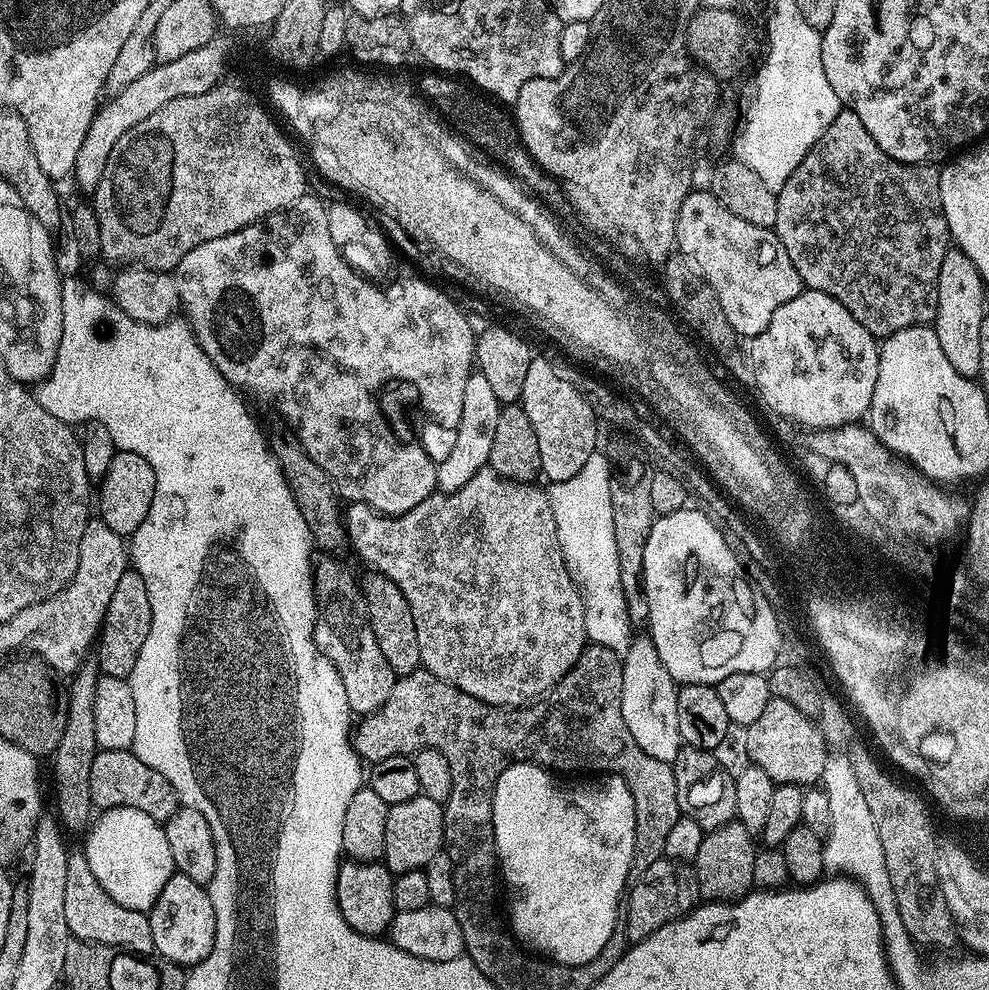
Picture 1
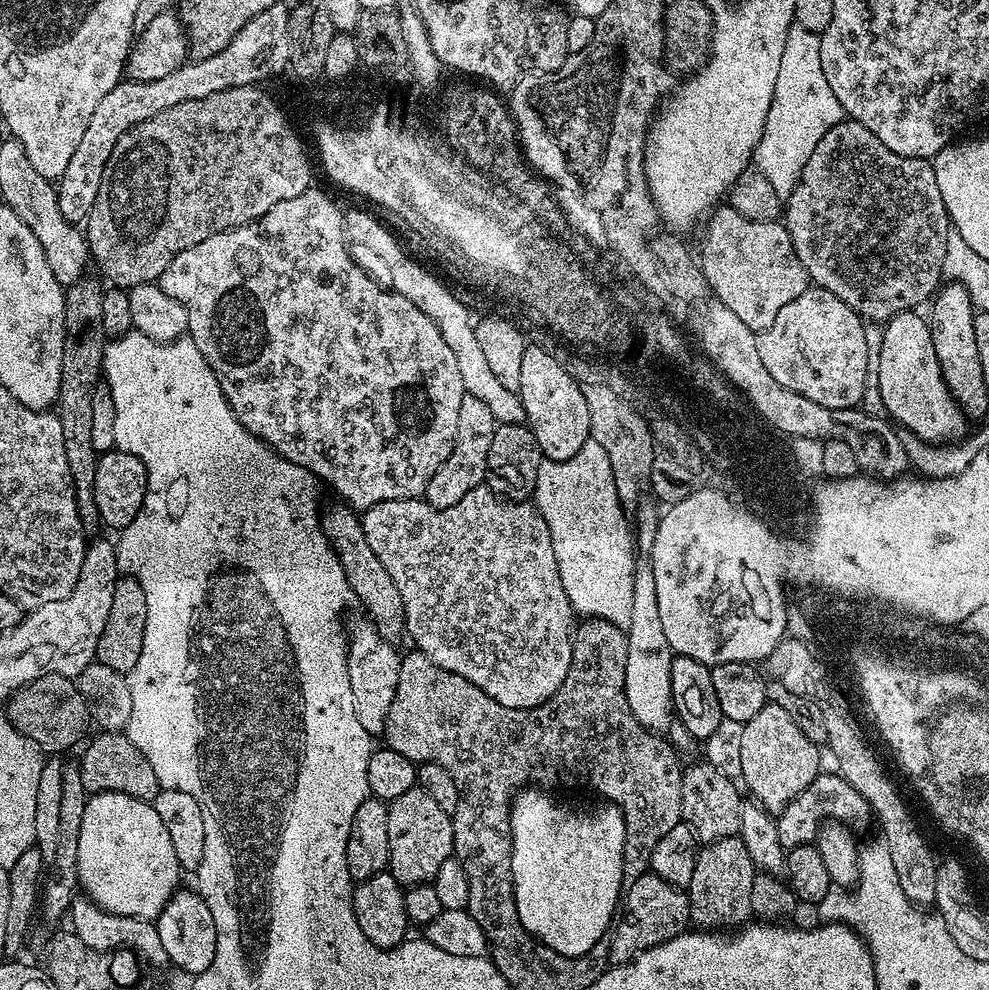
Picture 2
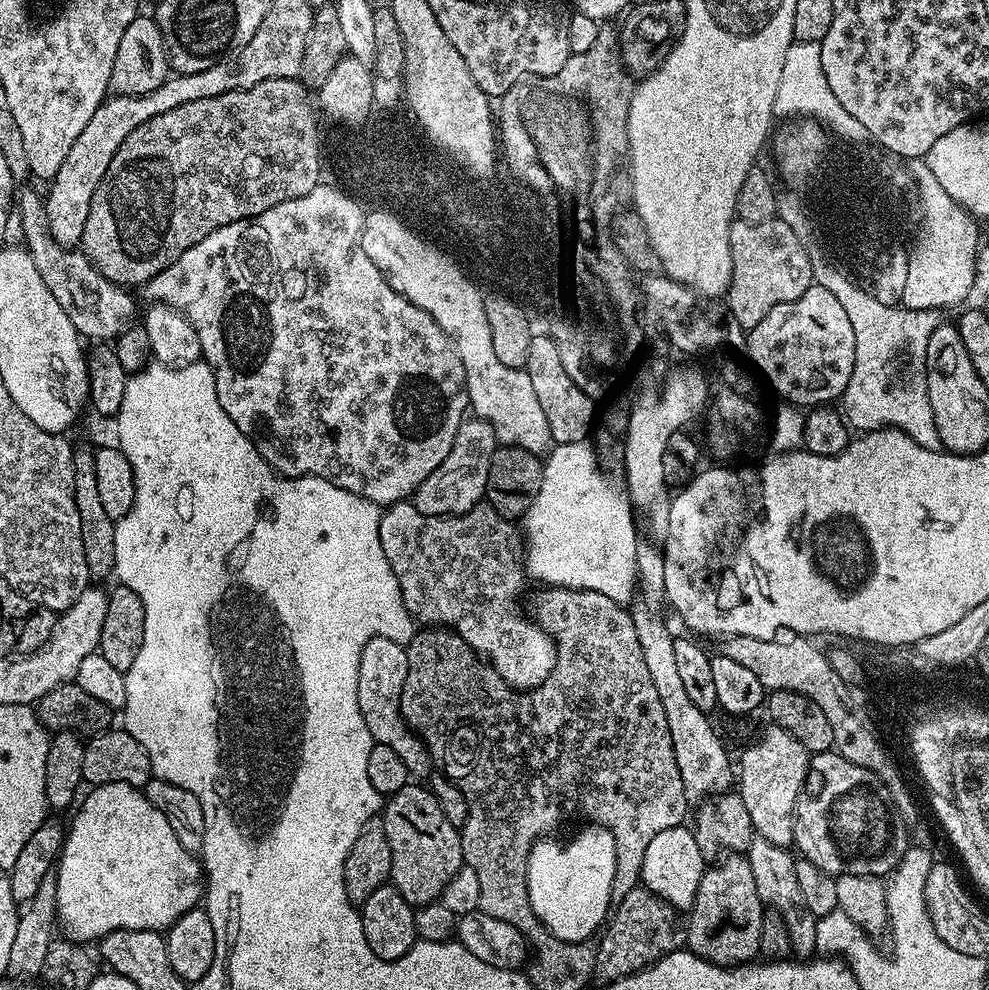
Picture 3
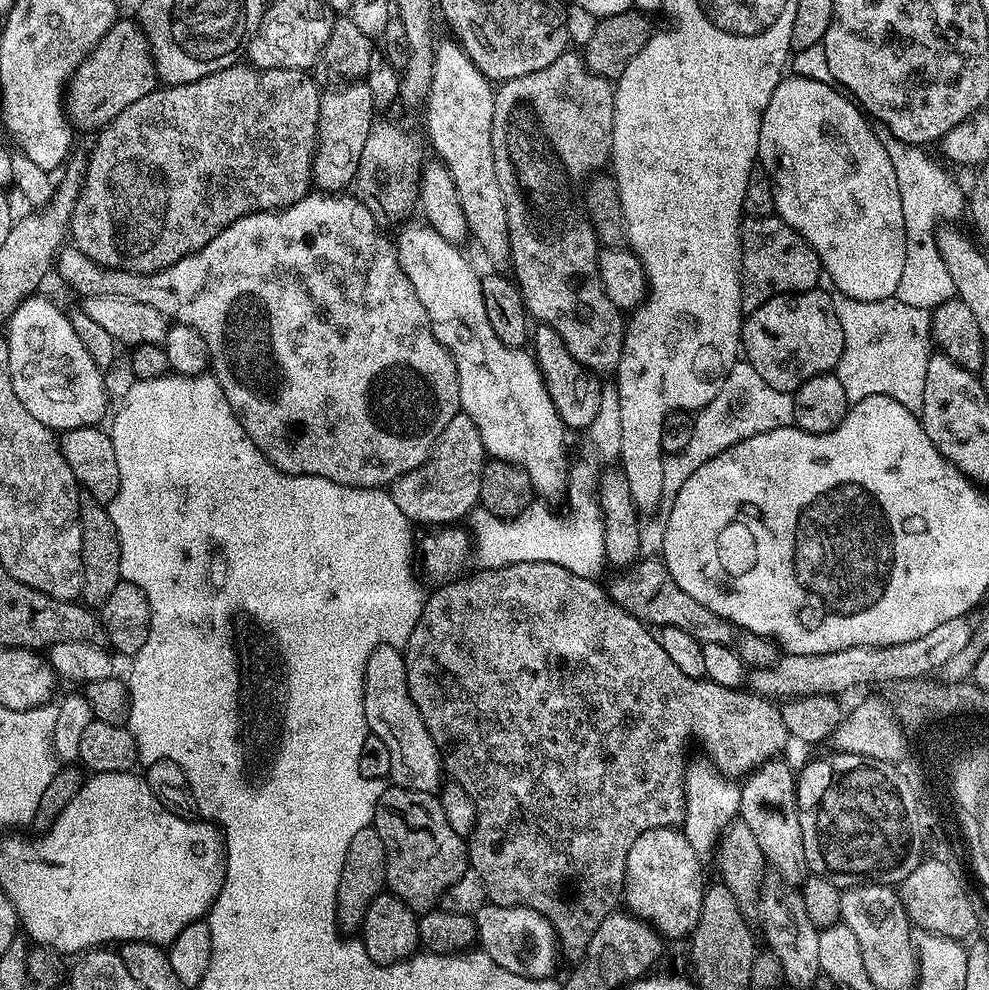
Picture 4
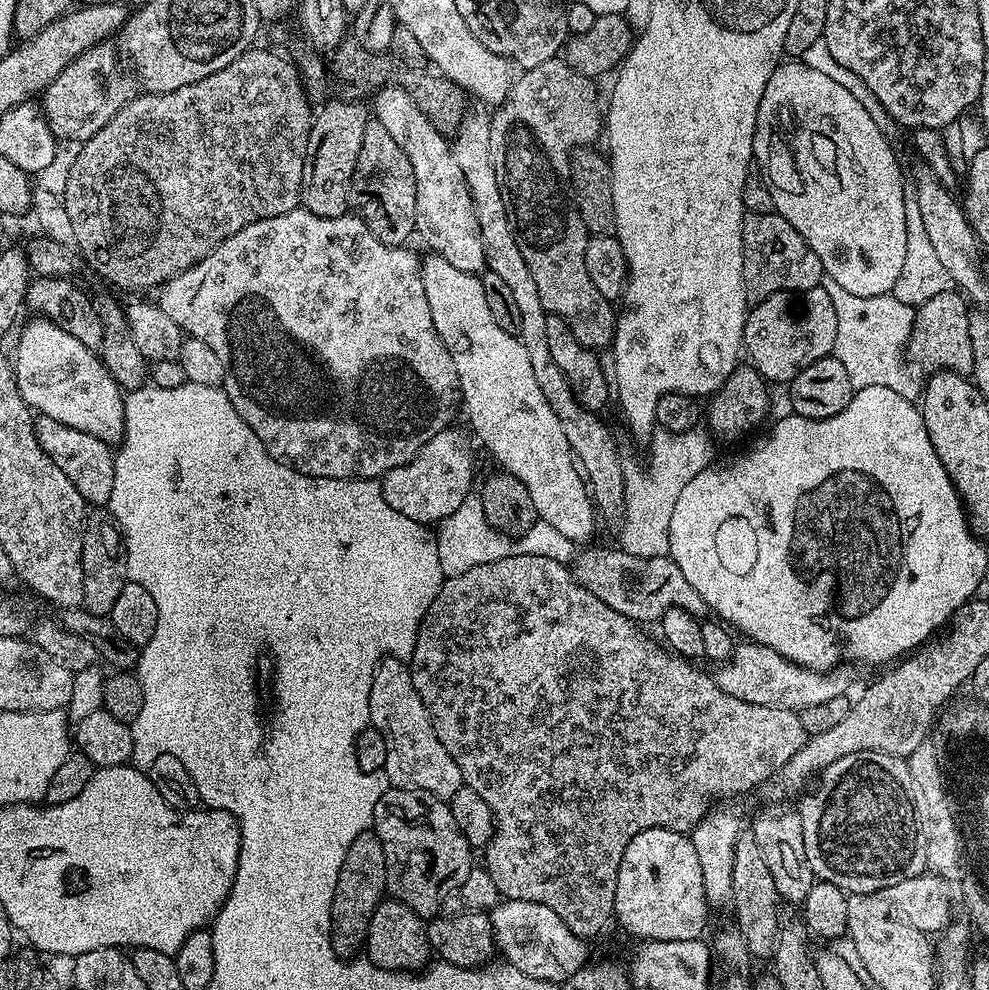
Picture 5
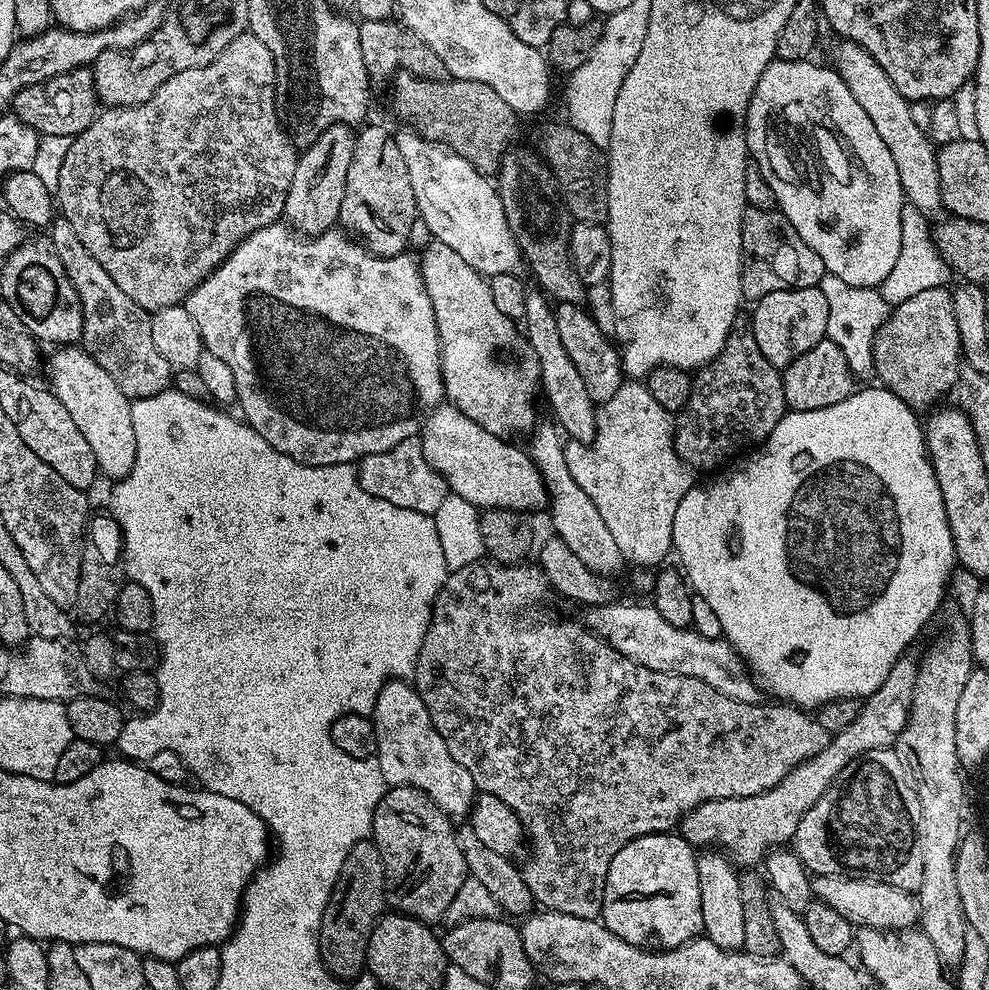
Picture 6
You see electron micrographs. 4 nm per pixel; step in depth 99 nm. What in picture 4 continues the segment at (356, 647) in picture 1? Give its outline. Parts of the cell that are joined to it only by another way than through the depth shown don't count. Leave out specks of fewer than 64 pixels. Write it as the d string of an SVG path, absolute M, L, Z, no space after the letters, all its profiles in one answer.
M380 644L370 654L364 675L364 717L368 731L386 742L390 750L390 780L395 787L413 788L415 792L439 793L442 783L440 751L410 698L406 682L404 652L395 644Z

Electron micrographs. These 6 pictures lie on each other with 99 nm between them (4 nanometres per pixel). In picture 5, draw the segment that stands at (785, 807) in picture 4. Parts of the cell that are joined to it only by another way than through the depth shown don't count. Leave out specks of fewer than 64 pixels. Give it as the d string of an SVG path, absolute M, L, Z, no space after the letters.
M795 807L764 808L753 818L750 830L770 870L770 878L774 878L776 895L781 901L789 900L796 906L803 905L806 894L810 894L814 877L806 858L806 846L802 838L802 818L799 811Z

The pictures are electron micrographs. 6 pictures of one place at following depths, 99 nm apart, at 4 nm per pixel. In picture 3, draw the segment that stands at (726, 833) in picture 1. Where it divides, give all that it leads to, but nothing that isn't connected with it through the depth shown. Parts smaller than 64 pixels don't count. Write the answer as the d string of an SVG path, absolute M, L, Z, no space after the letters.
M728 854L709 863L698 882L698 894L686 912L686 948L706 962L720 968L735 968L738 964L755 961L760 956L762 922L766 915L766 905L758 898L758 886L754 886L754 870L750 870L747 855Z

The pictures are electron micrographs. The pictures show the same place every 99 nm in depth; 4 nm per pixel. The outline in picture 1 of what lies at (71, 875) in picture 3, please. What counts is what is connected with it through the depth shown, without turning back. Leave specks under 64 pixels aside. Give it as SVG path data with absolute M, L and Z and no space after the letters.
M130 806L106 808L93 819L87 836L82 851L106 894L130 910L147 913L158 894L162 894L162 886L174 875L170 842L166 842L163 823Z

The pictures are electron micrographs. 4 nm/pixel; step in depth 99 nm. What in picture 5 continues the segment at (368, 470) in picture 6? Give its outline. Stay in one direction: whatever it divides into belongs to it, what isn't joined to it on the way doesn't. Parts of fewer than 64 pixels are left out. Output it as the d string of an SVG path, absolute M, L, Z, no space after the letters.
M456 426L443 428L410 462L390 470L379 481L380 492L398 514L414 518L414 522L425 526L445 520L473 491L472 488L472 444L467 431L459 432Z

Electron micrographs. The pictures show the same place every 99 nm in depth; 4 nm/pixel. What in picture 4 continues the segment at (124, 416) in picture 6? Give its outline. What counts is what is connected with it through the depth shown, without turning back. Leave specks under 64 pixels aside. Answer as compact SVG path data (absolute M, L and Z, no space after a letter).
M33 294L28 299L23 300L14 310L14 314L6 325L6 331L8 331L6 339L10 350L10 382L14 382L14 394L18 394L18 402L22 402L22 406L26 406L26 410L30 410L30 414L34 414L34 418L38 418L38 422L42 422L47 428L53 429L57 433L63 434L71 428L90 428L99 425L100 419L104 416L104 407L108 404L108 396L104 393L105 373L96 365L94 358L90 358L86 346L82 346L82 338L74 330L69 313L67 311L64 313L54 301L47 300L46 297L40 295Z

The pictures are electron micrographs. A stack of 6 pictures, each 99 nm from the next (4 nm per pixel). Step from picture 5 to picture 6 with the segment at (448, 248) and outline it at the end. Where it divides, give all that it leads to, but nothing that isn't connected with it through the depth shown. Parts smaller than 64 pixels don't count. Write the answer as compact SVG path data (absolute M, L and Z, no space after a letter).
M415 130L395 133L394 146L402 150L406 161L406 174L410 174L410 186L414 189L414 202L422 224L428 227L431 239L437 244L450 246L470 261L485 278L507 272L519 273L522 253L510 226L506 222L504 207L497 185L492 184L485 173L457 152L451 152L443 144L435 144Z

